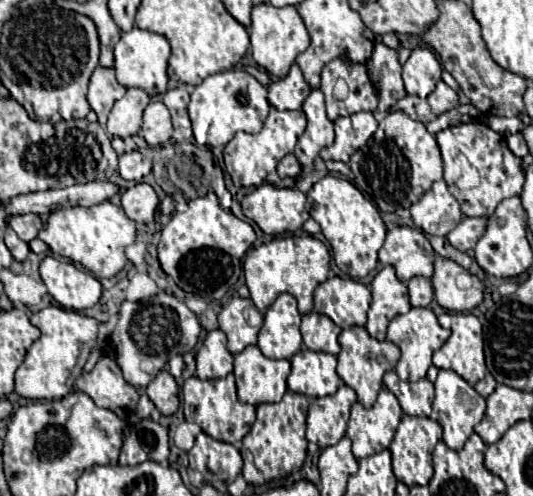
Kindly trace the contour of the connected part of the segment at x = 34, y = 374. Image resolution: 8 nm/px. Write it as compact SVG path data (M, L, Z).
M46 307L38 313L32 313L30 323L38 327L42 335L28 349L24 363L16 371L16 393L26 399L66 397L74 389L74 383L96 343L98 321L62 307Z

